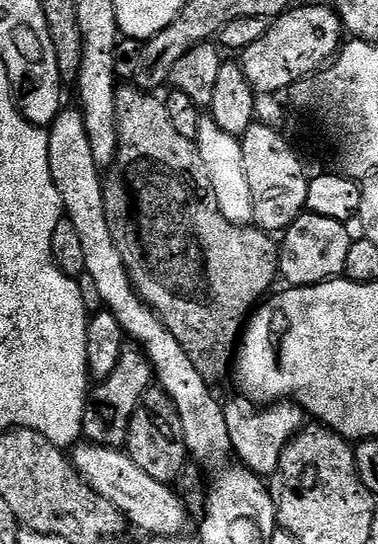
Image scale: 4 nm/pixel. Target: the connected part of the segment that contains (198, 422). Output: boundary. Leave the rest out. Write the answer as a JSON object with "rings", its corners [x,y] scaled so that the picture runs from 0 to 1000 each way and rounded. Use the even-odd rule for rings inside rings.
{"rings":[[[172,195],[159,200],[153,217],[124,237],[127,274],[132,276],[132,320],[143,327],[143,342],[153,342],[153,357],[164,357],[169,393],[177,410],[190,410],[201,425],[201,441],[212,447],[212,471],[222,476],[222,493],[265,542],[265,551],[283,572],[296,574],[312,597],[341,627],[357,629],[376,645],[392,653],[402,667],[410,704],[444,726],[450,739],[460,739],[460,754],[471,754],[471,768],[481,768],[481,798],[497,822],[500,840],[529,853],[593,853],[616,844],[614,814],[608,813],[608,790],[598,785],[598,761],[593,743],[571,737],[563,715],[513,680],[513,665],[503,665],[503,654],[481,643],[460,614],[439,607],[429,585],[389,555],[354,533],[344,518],[344,504],[323,482],[323,467],[312,467],[312,452],[302,452],[302,438],[291,438],[291,408],[280,408],[280,371],[275,369],[275,333],[270,329],[267,303],[249,298],[249,276],[238,276],[238,246],[228,246],[228,224],[222,208],[201,195]]]}

